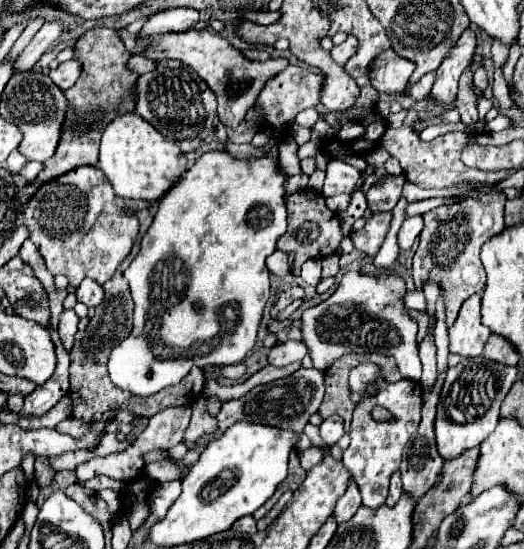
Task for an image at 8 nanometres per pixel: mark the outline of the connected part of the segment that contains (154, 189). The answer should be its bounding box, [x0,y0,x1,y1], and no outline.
[97,113,187,201]

